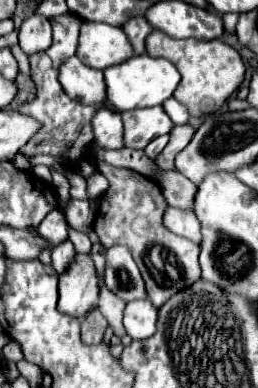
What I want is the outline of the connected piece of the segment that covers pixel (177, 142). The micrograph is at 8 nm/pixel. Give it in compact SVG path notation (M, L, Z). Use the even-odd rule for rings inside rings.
M177 125L177 127L173 127L173 131L169 133L169 135L171 135L169 147L173 147L173 151L167 149L167 151L163 151L161 155L171 155L171 161L175 161L175 155L181 153L181 151L189 145L193 133L195 133L195 129L193 129L191 125Z

